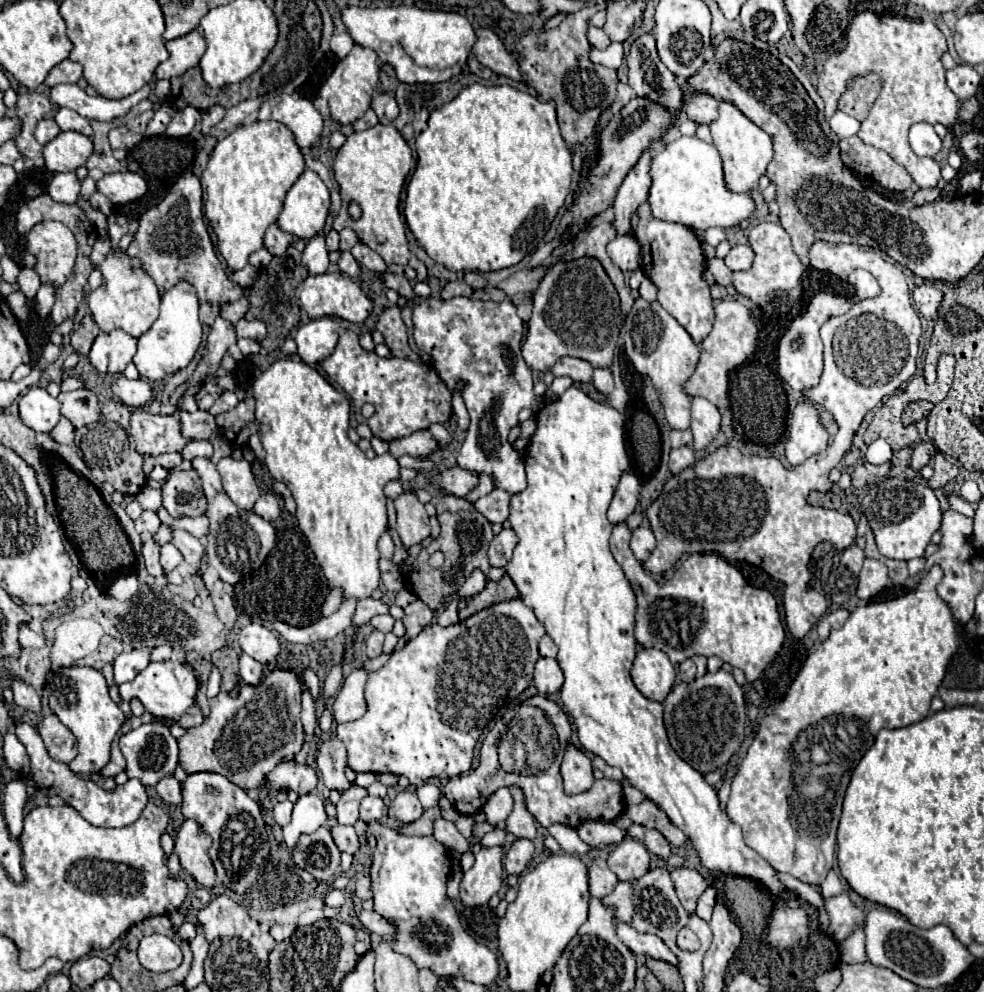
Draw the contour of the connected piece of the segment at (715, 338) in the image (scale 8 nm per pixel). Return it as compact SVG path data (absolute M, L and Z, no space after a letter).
M720 300L714 306L716 322L712 332L702 340L702 356L696 366L696 372L684 382L684 392L688 396L702 396L718 408L728 406L728 372L752 356L756 348L758 330L750 318L750 310L738 300Z

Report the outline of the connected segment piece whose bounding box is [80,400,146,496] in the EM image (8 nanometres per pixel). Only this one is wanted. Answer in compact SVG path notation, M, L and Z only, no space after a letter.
M108 400L102 406L100 420L88 426L88 432L82 436L80 450L88 468L98 466L104 472L106 482L110 482L114 490L134 496L146 486L146 476L142 472L142 456L136 450L132 450L132 438L128 436L128 422L130 422L128 406L116 400Z

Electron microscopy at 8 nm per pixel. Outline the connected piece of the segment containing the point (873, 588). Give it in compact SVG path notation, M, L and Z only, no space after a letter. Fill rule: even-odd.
M866 558L860 578L858 578L858 588L856 596L862 600L870 600L874 594L878 594L884 586L888 584L888 568L880 560Z

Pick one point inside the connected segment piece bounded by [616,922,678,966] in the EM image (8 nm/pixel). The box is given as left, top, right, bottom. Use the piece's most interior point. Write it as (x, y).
(646, 944)

